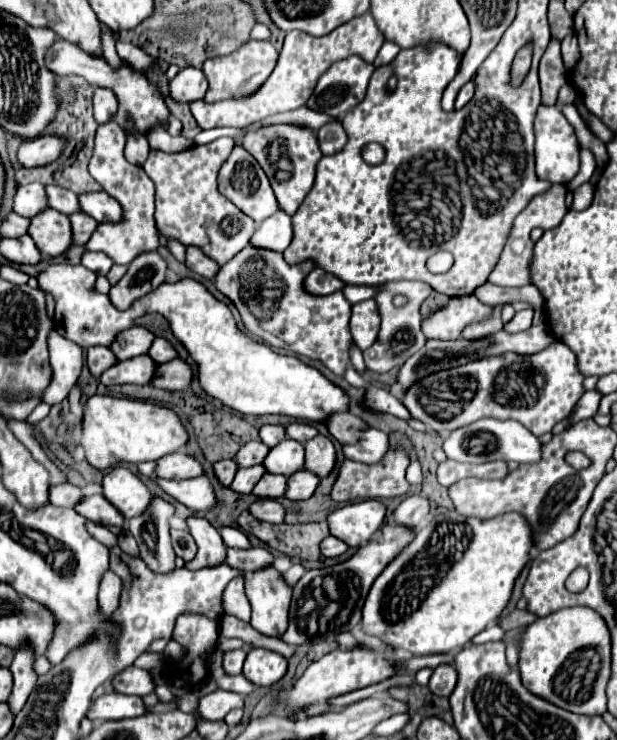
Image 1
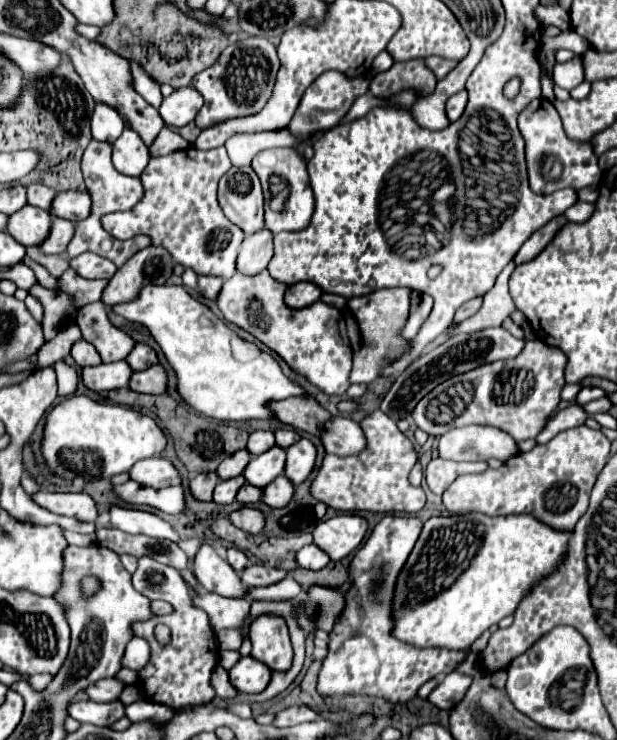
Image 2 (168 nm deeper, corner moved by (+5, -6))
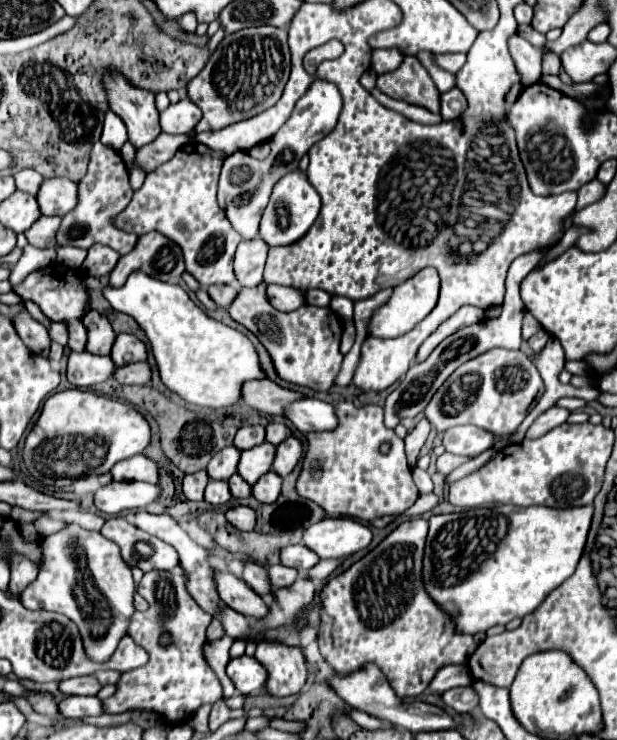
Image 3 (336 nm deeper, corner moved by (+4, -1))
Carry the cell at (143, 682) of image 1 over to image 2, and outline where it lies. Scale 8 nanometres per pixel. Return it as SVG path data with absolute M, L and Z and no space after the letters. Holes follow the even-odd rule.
M109 677L109 679L101 679L89 685L85 691L89 693L93 701L115 701L123 693L123 689L125 689L123 681L119 681L117 677Z

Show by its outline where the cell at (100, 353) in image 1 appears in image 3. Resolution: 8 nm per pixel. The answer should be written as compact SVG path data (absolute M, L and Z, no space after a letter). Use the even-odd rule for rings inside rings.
M50 264L46 268L38 268L32 274L28 274L28 278L24 282L20 282L18 286L12 288L22 302L32 300L34 304L38 304L38 308L42 310L42 314L46 318L50 318L52 322L66 322L68 324L68 346L74 352L82 352L86 346L86 328L82 324L82 320L78 318L76 312L88 312L88 292L82 280L80 270L62 266L62 264Z

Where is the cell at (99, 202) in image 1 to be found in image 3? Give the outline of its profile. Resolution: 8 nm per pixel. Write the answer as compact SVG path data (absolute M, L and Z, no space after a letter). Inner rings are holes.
M46 178L36 200L44 216L64 216L78 202L78 186L68 178Z

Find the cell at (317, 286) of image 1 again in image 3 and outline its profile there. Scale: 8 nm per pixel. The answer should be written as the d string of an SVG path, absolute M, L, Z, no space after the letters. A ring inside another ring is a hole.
M276 284L266 286L266 298L280 312L292 312L304 304L302 290L288 288L288 286L276 286Z

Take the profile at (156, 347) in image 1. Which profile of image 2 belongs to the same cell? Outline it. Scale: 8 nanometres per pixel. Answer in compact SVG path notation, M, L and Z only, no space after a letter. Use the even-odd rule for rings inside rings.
M139 343L127 357L127 363L133 367L133 371L143 371L147 367L153 367L159 363L157 359L157 353L149 347L149 345L143 345Z

